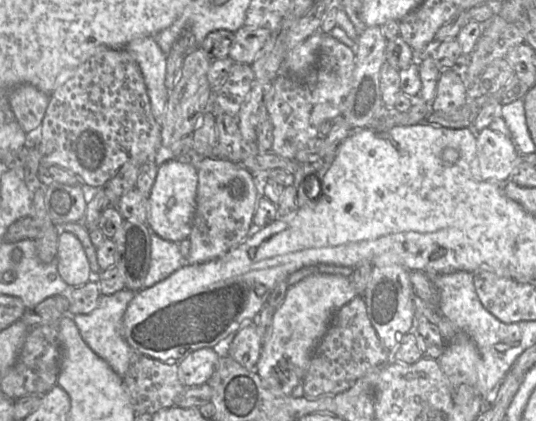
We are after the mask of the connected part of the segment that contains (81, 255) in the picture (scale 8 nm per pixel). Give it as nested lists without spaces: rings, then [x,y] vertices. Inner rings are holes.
[[[71,232],[59,233],[56,262],[58,273],[69,289],[84,285],[94,278],[84,248]]]

